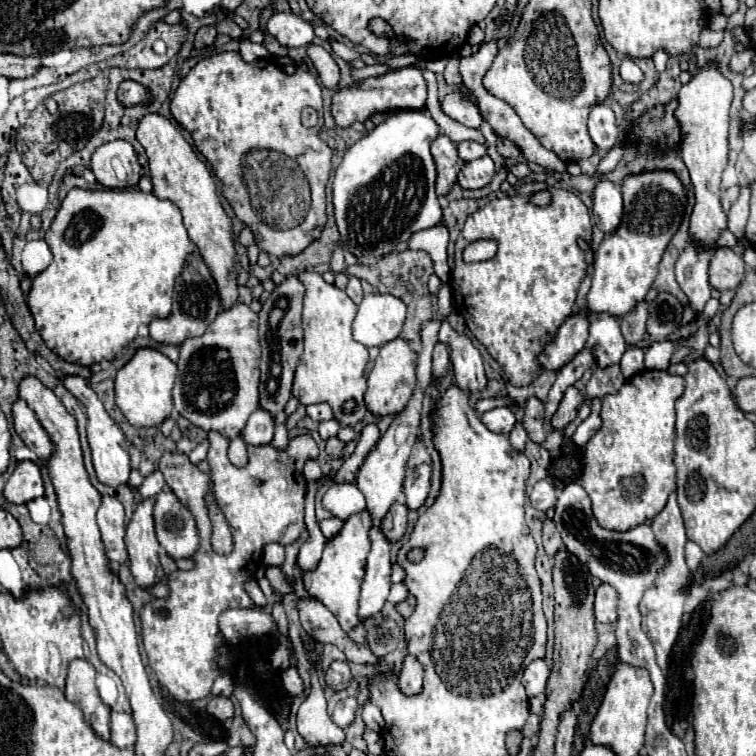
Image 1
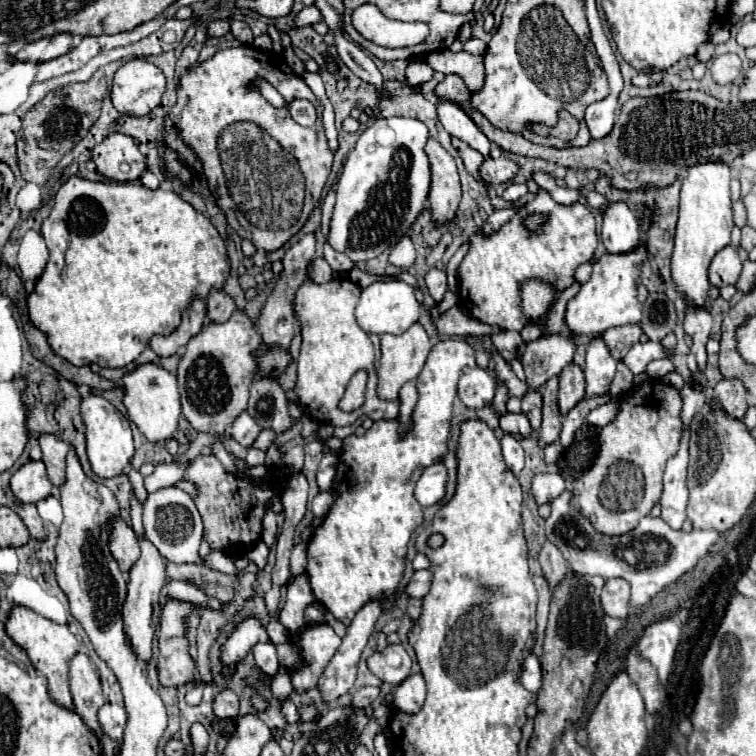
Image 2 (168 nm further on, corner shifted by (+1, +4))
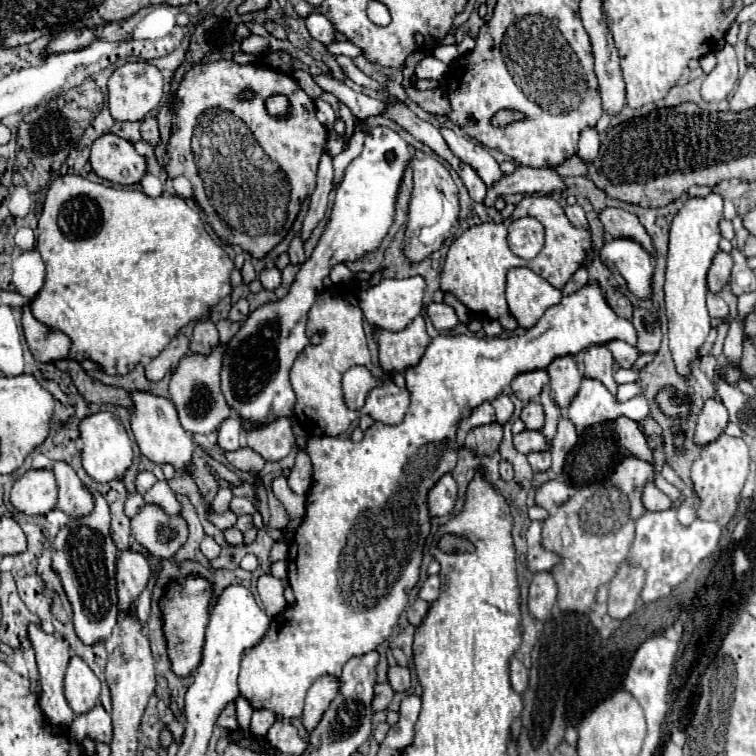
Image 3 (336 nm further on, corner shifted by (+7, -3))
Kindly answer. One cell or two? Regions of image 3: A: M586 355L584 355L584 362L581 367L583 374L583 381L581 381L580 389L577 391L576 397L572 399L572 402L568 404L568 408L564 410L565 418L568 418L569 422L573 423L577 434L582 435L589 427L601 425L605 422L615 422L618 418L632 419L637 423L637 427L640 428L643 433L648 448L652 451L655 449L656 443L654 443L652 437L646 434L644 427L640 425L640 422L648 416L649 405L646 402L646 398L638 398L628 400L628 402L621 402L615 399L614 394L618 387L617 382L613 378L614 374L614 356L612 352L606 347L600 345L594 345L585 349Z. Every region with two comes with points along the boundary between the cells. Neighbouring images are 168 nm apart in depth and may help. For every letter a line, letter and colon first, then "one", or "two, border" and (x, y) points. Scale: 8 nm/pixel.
A: two, border (583, 378), (596, 378), (613, 395)

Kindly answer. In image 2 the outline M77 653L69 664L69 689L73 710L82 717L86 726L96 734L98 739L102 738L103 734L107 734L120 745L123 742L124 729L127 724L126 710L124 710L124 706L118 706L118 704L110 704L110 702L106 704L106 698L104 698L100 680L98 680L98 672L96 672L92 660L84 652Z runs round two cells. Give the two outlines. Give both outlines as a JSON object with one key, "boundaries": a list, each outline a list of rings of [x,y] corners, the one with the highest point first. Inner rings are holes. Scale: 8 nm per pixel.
{"boundaries":[[[[84,652],[77,653],[69,664],[69,689],[73,710],[100,739],[104,731],[98,720],[98,712],[106,704],[106,698],[92,660]]],[[[104,704],[98,712],[98,720],[104,734],[107,734],[120,745],[123,742],[124,729],[126,726],[126,710],[118,704]]]]}

